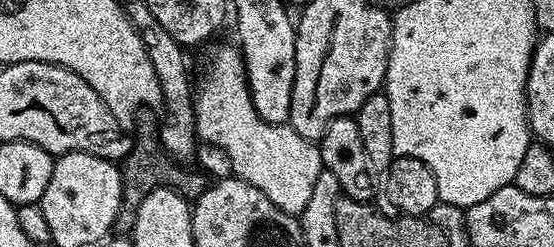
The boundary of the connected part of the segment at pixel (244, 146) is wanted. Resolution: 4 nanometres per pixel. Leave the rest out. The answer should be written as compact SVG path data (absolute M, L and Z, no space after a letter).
M222 47L214 55L210 68L206 71L206 80L202 88L197 88L194 104L194 126L197 130L199 140L203 144L217 147L223 151L230 162L230 170L237 178L245 183L250 183L272 205L287 216L297 216L308 205L308 197L312 197L312 189L318 180L318 174L322 172L322 158L317 146L311 140L300 137L295 133L293 127L286 123L266 123L259 117L250 100L250 88L246 82L246 72L242 56L237 50L230 47Z

